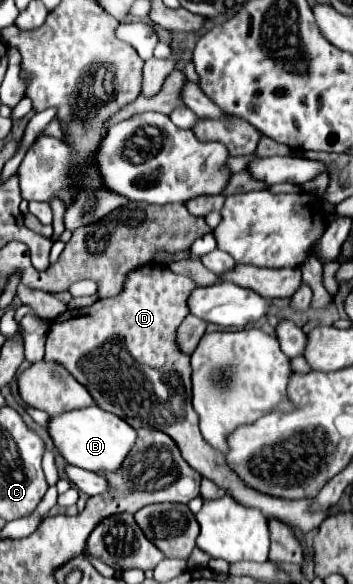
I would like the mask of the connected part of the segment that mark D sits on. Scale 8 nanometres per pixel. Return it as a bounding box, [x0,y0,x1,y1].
[45,263,327,533]

